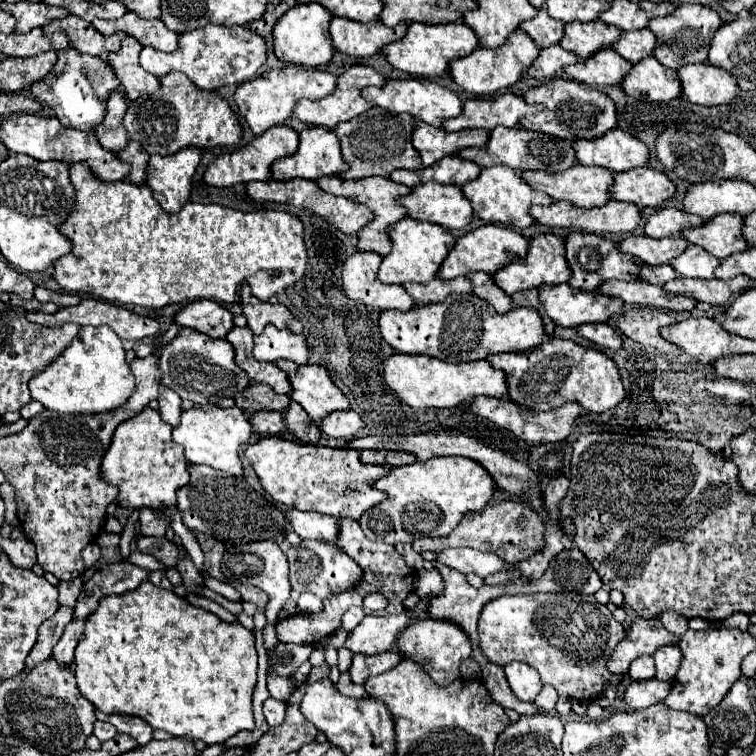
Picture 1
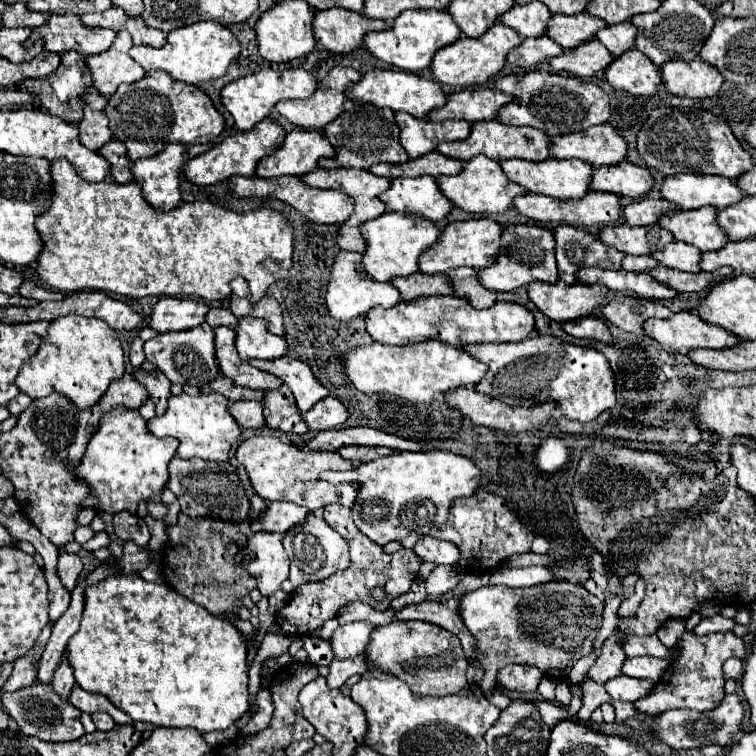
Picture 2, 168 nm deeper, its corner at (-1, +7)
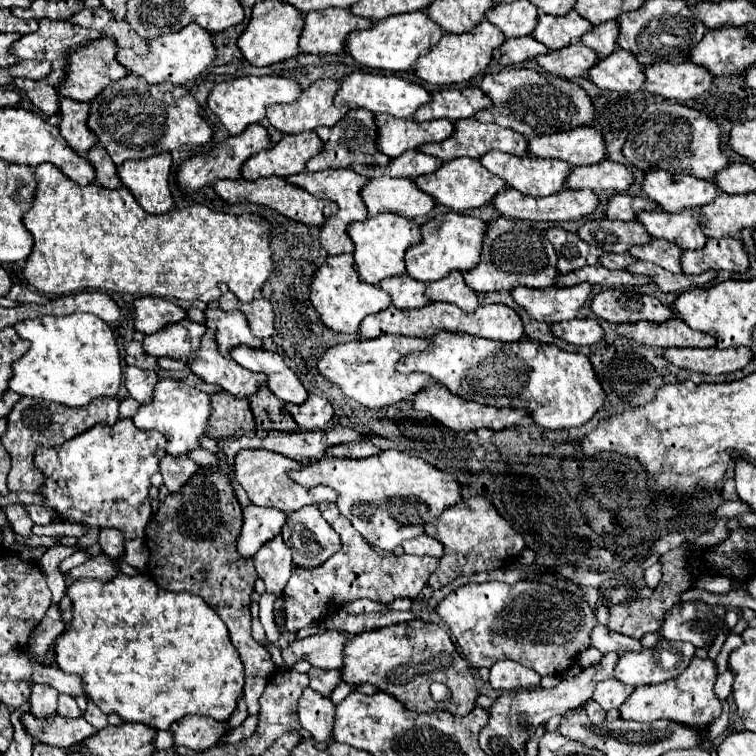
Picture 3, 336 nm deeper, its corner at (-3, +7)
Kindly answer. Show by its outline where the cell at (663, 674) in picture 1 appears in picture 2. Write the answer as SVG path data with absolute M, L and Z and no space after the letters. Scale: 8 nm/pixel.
M652 634L652 636L628 636L622 642L622 646L624 646L628 658L634 658L634 656L668 658L668 654L672 654L672 650L668 646L664 646L656 634Z

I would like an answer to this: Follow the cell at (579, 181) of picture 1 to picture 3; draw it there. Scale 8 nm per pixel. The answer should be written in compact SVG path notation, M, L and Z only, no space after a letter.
M488 152L480 156L480 164L502 178L510 188L528 194L528 196L550 196L556 194L558 190L564 188L566 174L570 174L570 164L562 160L544 160L544 158L534 158L534 156L510 156L504 152Z

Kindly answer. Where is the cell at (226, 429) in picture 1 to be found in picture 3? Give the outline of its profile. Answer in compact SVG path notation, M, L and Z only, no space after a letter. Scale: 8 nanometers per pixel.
M160 380L154 386L152 402L140 404L138 412L132 416L132 422L138 428L156 428L166 440L166 452L172 456L182 456L192 448L198 448L198 438L204 434L208 426L208 418L212 414L210 396L180 382L180 380Z

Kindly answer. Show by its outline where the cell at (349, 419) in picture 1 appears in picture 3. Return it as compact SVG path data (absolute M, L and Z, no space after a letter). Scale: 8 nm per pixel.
M308 396L302 406L284 404L284 410L294 418L294 422L302 430L324 428L334 416L334 410L332 410L330 402L326 398L320 398L320 396Z

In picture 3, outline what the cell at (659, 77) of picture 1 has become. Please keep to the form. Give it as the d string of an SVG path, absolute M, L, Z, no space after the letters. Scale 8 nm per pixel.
M616 48L604 60L598 60L590 72L590 82L594 82L600 90L614 90L614 92L638 92L644 86L644 74L636 58Z

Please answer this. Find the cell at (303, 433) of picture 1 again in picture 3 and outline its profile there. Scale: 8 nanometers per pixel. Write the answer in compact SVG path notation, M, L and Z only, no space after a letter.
M258 386L258 390L248 396L250 402L250 410L254 414L254 422L258 430L266 430L266 432L296 432L298 424L284 412L284 406L278 398L274 398L274 394L270 394L270 390L266 390L266 386Z

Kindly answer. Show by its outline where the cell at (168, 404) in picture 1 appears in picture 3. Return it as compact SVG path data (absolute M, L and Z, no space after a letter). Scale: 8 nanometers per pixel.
M126 368L124 372L124 386L128 390L128 394L138 400L138 402L150 402L150 394L154 390L154 382L158 382L160 378L156 376L156 372L148 372L148 370L140 370L140 368Z

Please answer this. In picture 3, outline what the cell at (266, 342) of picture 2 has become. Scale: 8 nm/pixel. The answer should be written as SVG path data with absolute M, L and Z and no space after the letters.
M206 308L204 318L206 328L210 328L216 334L218 350L224 356L230 356L230 350L240 344L262 346L262 340L250 334L250 328L246 326L246 316L240 310L224 312L220 308Z

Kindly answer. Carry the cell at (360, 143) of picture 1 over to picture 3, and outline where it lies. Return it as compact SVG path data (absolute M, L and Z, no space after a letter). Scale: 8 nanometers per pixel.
M350 110L346 114L346 118L342 118L342 122L338 122L336 126L332 128L318 128L316 130L318 138L322 140L322 152L316 154L314 158L310 158L306 162L306 170L308 172L320 172L320 170L326 170L326 168L348 168L350 164L374 164L374 166L388 166L390 158L382 152L376 150L376 142L374 142L374 136L376 136L376 126L374 126L374 116L368 112L368 110Z

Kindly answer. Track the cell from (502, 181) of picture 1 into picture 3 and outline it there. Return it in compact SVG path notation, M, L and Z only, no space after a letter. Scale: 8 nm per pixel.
M456 158L456 160L444 162L442 168L438 168L432 174L418 176L414 182L422 192L432 196L438 204L448 206L448 208L452 208L456 212L464 212L464 210L470 210L470 208L480 208L482 204L492 202L494 194L498 194L498 192L502 192L506 188L506 184L498 176L490 174L474 158Z

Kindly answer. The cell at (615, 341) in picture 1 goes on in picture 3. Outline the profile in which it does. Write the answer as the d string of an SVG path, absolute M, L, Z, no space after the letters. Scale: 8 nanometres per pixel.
M570 320L570 322L560 322L560 324L552 324L550 326L552 334L568 344L580 346L580 344L594 344L600 342L604 338L604 330L598 324L598 320Z

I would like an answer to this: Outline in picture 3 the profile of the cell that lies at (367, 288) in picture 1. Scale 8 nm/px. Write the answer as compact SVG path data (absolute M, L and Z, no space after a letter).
M338 254L328 256L326 262L316 270L310 284L310 302L320 314L320 320L326 328L340 334L356 334L360 322L368 314L382 312L390 306L390 296L384 290L378 290L376 286L366 284L358 278L352 254Z

